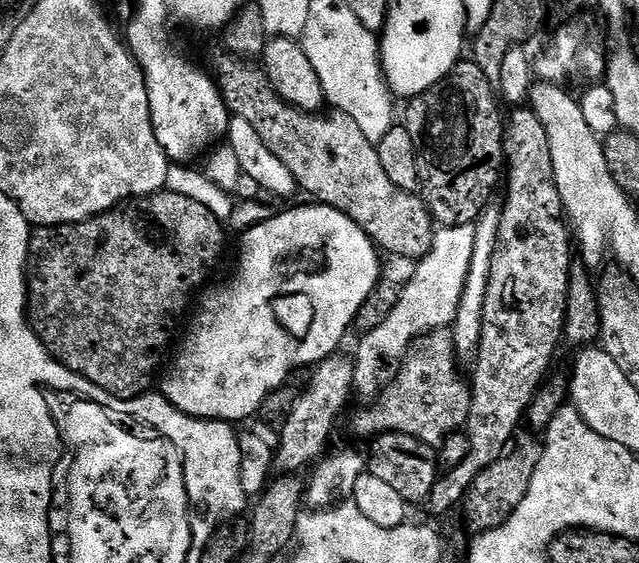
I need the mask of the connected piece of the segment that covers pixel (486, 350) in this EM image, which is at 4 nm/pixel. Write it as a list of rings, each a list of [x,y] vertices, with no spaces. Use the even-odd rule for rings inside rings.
[[[518,106],[511,112],[514,113],[511,116],[509,113],[508,123],[504,128],[504,188],[506,184],[506,201],[501,201],[500,204],[502,217],[500,218],[500,230],[498,231],[498,245],[492,258],[492,274],[488,282],[488,294],[484,298],[482,340],[478,344],[476,353],[478,365],[474,368],[474,380],[471,379],[469,381],[471,395],[470,413],[466,419],[466,428],[468,429],[470,438],[470,453],[468,454],[468,458],[464,458],[464,462],[460,462],[460,466],[456,466],[439,475],[437,482],[432,486],[432,494],[428,494],[428,498],[424,502],[424,508],[427,508],[434,516],[446,516],[454,507],[455,511],[465,501],[472,482],[476,482],[476,478],[480,478],[480,474],[484,470],[488,470],[488,466],[492,466],[492,462],[496,462],[496,458],[500,458],[506,453],[506,449],[510,447],[512,441],[515,439],[516,433],[519,431],[519,429],[517,430],[518,423],[521,420],[523,423],[524,417],[530,411],[530,404],[534,401],[534,397],[538,395],[540,389],[543,387],[544,381],[547,379],[547,377],[545,378],[546,371],[549,370],[550,363],[554,360],[554,351],[557,350],[558,343],[563,343],[564,340],[566,300],[568,299],[568,282],[570,281],[570,269],[572,267],[572,261],[570,261],[572,236],[568,231],[568,221],[562,210],[560,190],[556,186],[554,167],[552,166],[552,146],[548,146],[548,130],[544,130],[544,122],[540,122],[540,118],[536,118],[533,108],[529,106]]]

